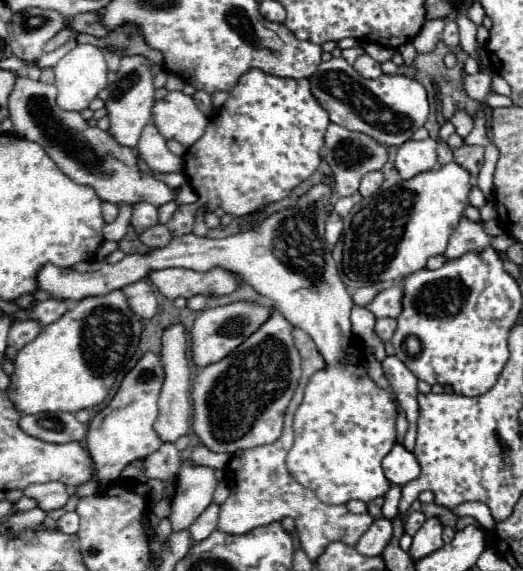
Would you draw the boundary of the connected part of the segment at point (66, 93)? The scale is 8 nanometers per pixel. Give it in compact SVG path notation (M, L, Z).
M77 45L71 49L55 67L55 87L59 91L57 103L67 111L83 111L89 103L99 95L101 89L107 87L107 63L103 53L95 45Z

